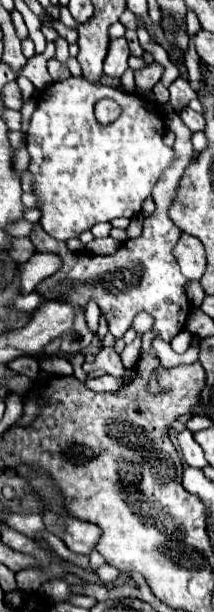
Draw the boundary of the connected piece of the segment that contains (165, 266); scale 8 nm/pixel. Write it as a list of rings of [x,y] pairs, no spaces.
[[[168,113],[166,125],[176,135],[176,141],[174,141],[176,161],[172,163],[174,167],[164,171],[162,179],[152,191],[156,211],[154,215],[144,219],[144,231],[138,239],[126,241],[114,255],[92,255],[92,253],[78,255],[78,253],[68,251],[64,241],[52,239],[40,225],[36,225],[36,229],[30,235],[38,251],[58,253],[64,259],[62,269],[38,285],[38,291],[44,295],[44,299],[66,299],[72,305],[84,307],[88,299],[94,297],[98,301],[98,307],[106,311],[110,333],[116,339],[120,339],[132,327],[132,319],[138,313],[146,311],[148,315],[154,317],[154,335],[170,343],[172,337],[184,329],[186,317],[190,311],[190,303],[186,297],[188,279],[180,273],[180,265],[172,253],[176,243],[180,241],[182,231],[174,227],[174,221],[170,219],[168,211],[172,207],[174,197],[178,195],[178,183],[184,175],[184,169],[190,163],[188,159],[192,155],[192,145],[190,145],[192,133],[182,123],[178,113]]]

